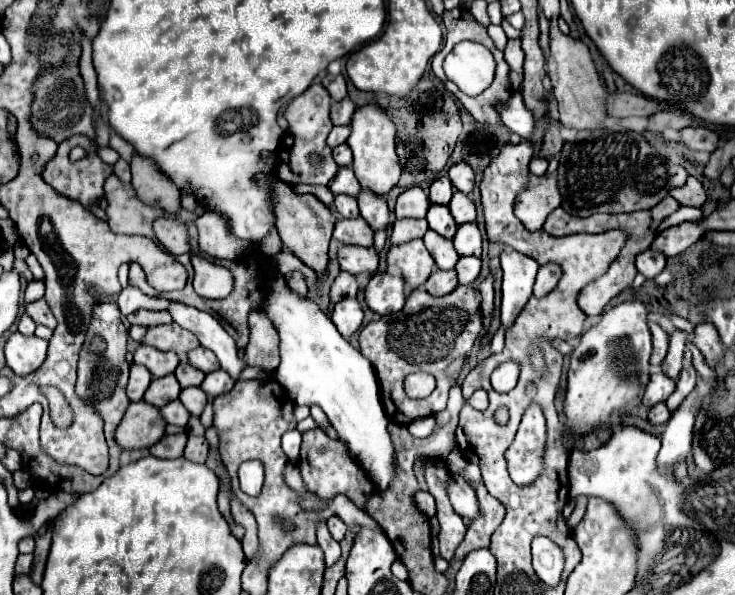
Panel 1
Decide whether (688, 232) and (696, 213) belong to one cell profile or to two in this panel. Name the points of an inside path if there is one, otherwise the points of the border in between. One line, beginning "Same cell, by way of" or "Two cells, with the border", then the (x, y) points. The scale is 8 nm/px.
Two cells, with the border (660, 230), (665, 230), (666, 228), (671, 228), (672, 226), (683, 224), (684, 222), (700, 223), (701, 221), (703, 221)

